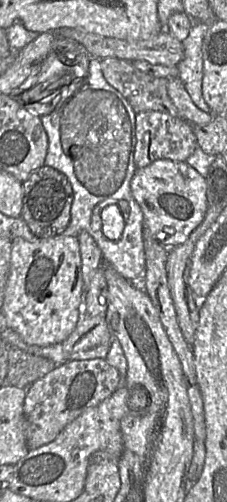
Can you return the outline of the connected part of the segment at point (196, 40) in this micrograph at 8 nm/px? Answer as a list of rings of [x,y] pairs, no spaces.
[[[194,22],[189,35],[183,41],[184,56],[177,65],[179,78],[197,107],[210,112],[202,94],[203,56],[202,45],[210,23]]]

